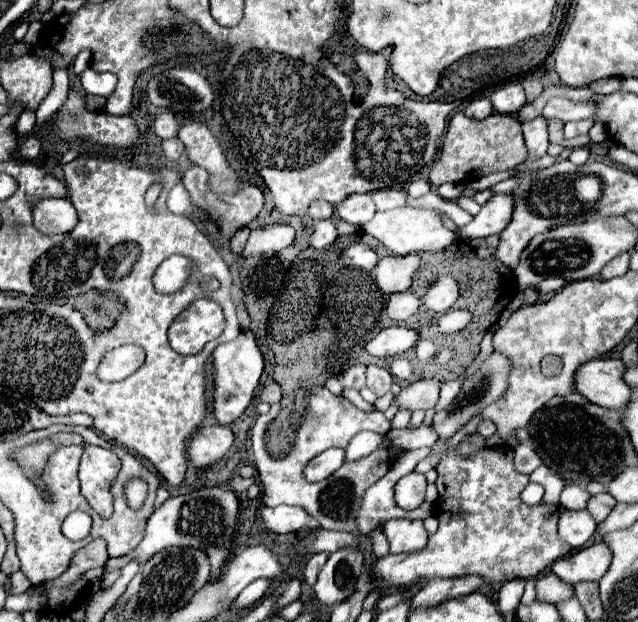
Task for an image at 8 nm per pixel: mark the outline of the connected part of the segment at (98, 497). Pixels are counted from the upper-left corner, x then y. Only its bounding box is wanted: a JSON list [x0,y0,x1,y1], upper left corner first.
[78,444,121,518]

